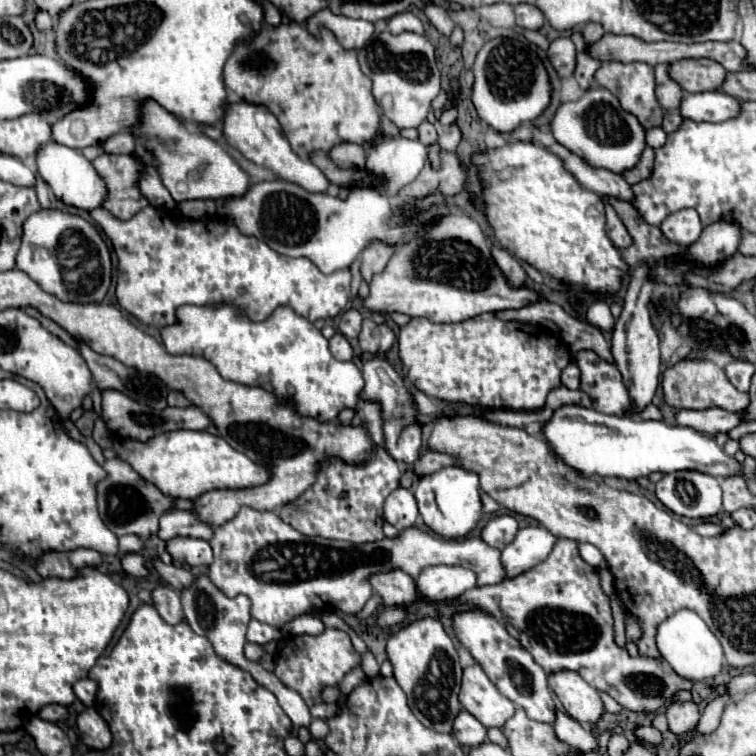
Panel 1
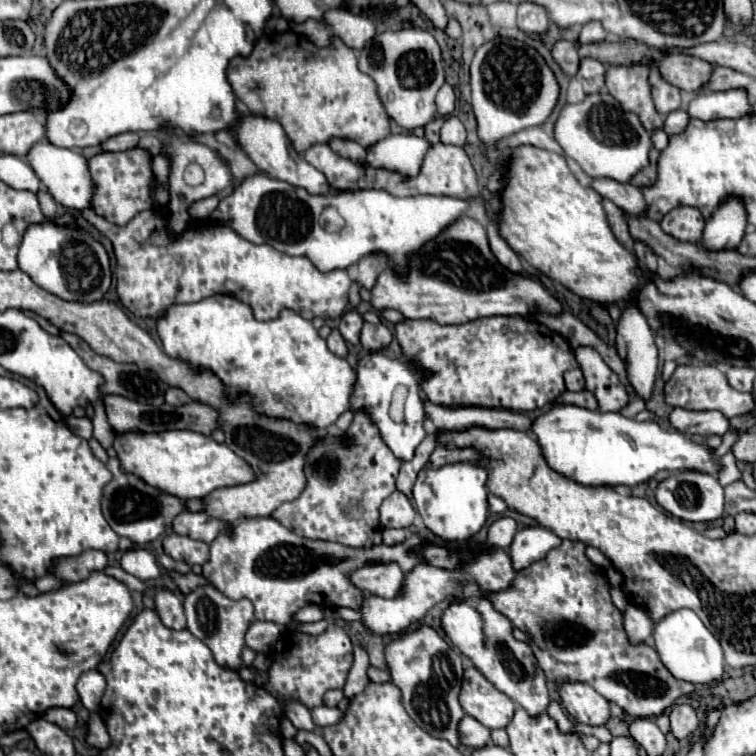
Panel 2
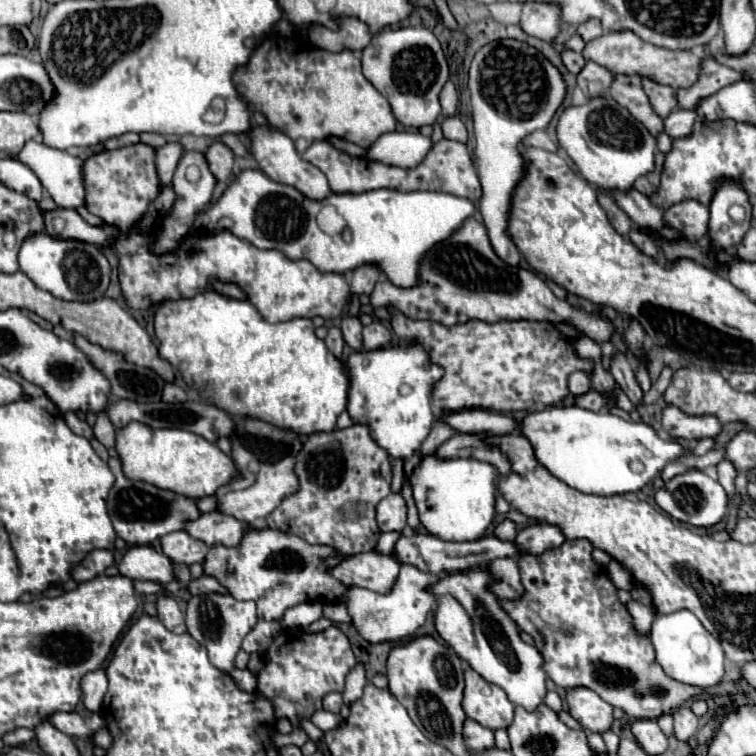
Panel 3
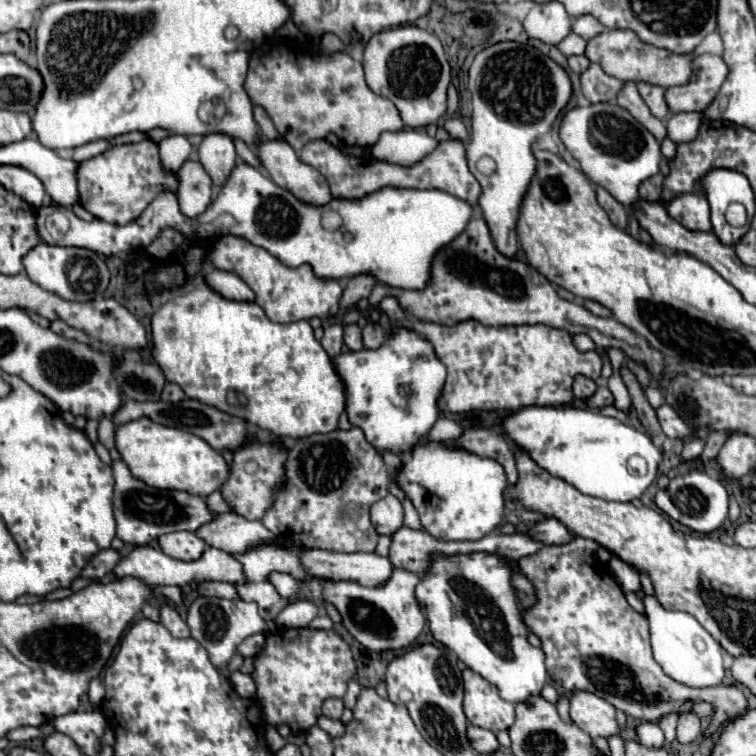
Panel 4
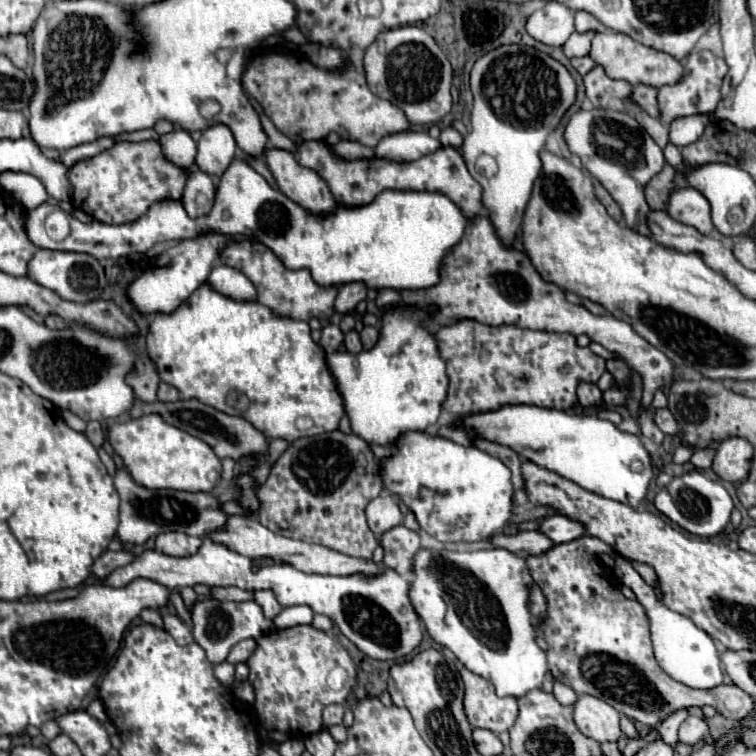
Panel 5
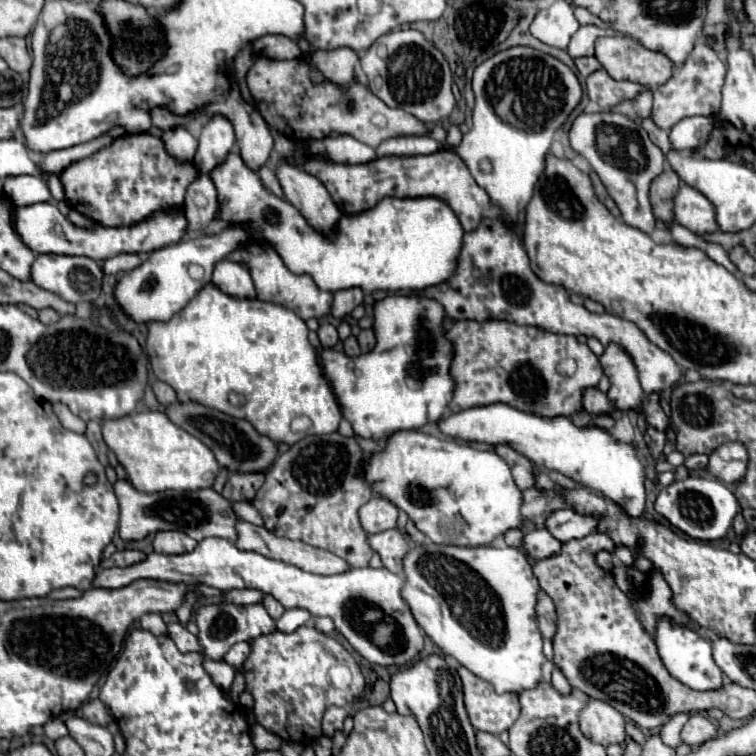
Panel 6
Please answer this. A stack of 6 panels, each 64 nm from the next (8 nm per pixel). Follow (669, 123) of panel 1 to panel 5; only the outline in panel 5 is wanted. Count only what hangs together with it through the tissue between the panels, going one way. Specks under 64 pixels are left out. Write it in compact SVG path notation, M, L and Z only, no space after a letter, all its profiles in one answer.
M694 114L694 116L682 116L670 122L670 142L676 146L686 146L696 142L704 132L704 118Z

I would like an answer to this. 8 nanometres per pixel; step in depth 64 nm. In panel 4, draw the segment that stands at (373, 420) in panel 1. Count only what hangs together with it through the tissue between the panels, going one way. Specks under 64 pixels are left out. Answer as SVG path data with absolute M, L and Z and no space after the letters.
M360 428L312 434L296 442L286 462L286 486L262 524L280 538L302 542L308 548L334 552L374 552L378 534L370 522L370 504L388 494L390 476L382 454L366 440Z

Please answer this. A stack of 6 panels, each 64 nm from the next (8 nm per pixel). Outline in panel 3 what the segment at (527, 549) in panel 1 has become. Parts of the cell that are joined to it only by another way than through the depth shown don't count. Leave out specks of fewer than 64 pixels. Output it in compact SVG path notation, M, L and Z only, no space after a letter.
M532 524L524 530L518 532L516 536L516 546L520 550L520 554L542 554L548 548L556 548L558 544L562 544L566 538L562 536L562 532L552 526L552 524Z

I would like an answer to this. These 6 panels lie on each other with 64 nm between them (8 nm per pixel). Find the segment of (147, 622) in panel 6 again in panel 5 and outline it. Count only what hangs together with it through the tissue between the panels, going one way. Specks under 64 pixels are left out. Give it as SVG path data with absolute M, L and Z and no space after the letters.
M146 608L146 610L142 610L142 612L140 612L140 618L142 618L142 622L148 622L148 624L154 624L154 626L162 628L162 616L160 616L160 612L158 612L158 610Z

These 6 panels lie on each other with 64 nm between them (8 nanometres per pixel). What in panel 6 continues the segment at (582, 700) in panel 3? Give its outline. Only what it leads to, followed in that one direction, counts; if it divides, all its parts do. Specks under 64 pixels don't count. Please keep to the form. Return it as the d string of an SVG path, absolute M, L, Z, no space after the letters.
M590 698L588 704L580 712L582 734L602 746L624 742L624 738L626 738L624 722L626 720L618 710L614 710L610 704L606 704L602 700L594 700L594 698Z

